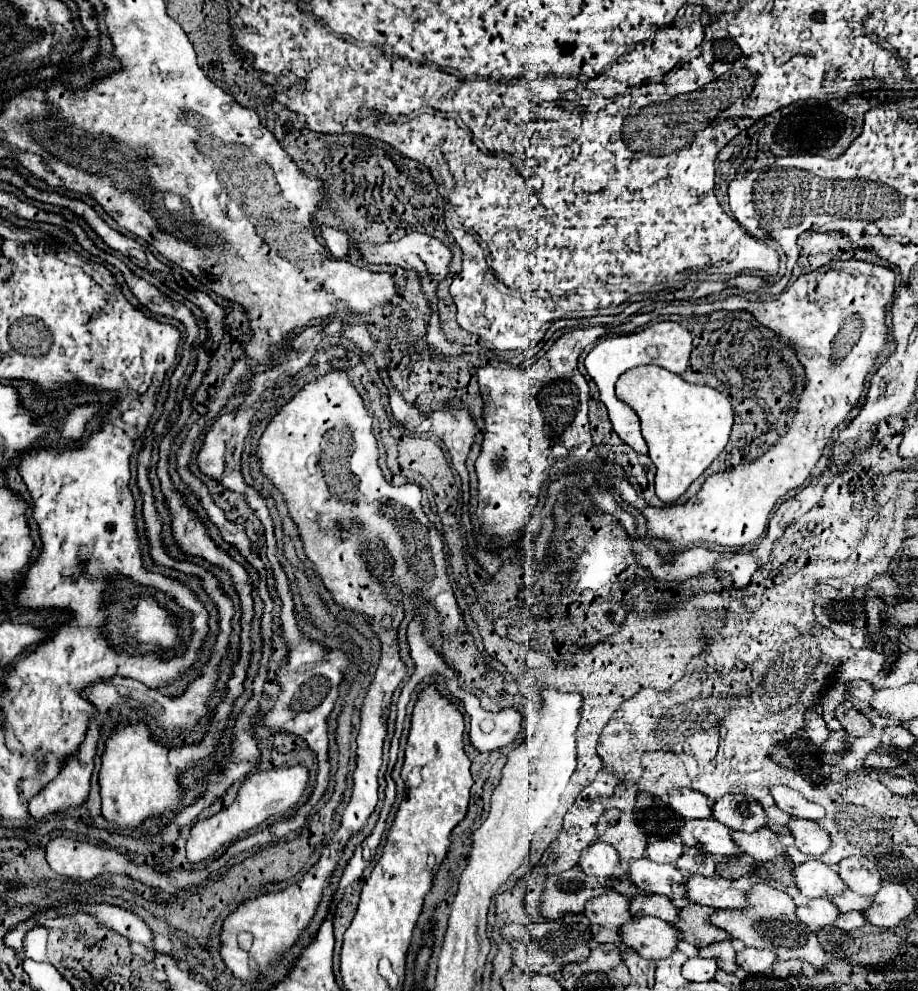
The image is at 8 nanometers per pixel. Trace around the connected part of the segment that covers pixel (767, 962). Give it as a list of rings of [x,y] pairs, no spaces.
[[[741,949],[737,953],[737,963],[743,967],[747,973],[765,973],[773,967],[777,961],[777,955],[773,951],[761,951],[761,949]]]

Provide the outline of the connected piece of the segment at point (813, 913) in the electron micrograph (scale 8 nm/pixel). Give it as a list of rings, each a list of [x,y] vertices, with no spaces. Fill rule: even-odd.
[[[811,899],[809,905],[797,907],[797,917],[809,925],[811,929],[821,929],[827,925],[835,925],[841,911],[829,899]]]

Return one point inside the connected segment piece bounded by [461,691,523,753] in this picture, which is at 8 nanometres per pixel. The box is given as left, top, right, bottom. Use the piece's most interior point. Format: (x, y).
(488, 731)

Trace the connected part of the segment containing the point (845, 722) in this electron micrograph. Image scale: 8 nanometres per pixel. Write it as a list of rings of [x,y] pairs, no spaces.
[[[841,705],[841,707],[835,711],[835,717],[839,719],[839,723],[843,725],[843,729],[845,729],[851,737],[865,737],[865,735],[869,735],[871,729],[873,729],[873,723],[871,723],[863,713],[859,713],[857,709],[847,707],[847,705]]]

